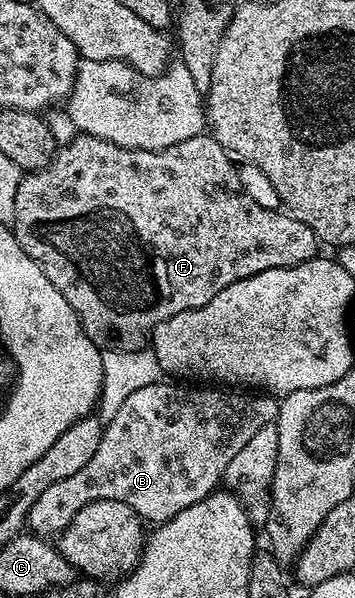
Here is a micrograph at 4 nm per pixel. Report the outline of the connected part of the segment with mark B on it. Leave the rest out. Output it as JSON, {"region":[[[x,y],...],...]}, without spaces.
{"region":[[[161,381],[154,385],[146,385],[146,389],[138,389],[132,396],[126,397],[122,409],[118,409],[118,413],[114,413],[114,421],[104,423],[102,441],[98,444],[94,457],[90,457],[90,461],[86,461],[86,465],[82,465],[82,469],[78,469],[78,473],[73,473],[71,477],[65,477],[63,481],[50,485],[50,489],[45,489],[42,497],[38,497],[38,501],[34,501],[34,505],[30,505],[30,513],[28,514],[28,522],[26,524],[27,530],[31,534],[41,537],[59,536],[60,532],[66,529],[66,525],[70,525],[70,521],[74,521],[74,513],[78,513],[78,509],[103,499],[106,501],[122,501],[122,505],[130,505],[130,509],[137,511],[141,519],[152,525],[164,523],[170,517],[182,513],[182,509],[190,509],[190,505],[202,501],[207,495],[211,495],[213,491],[221,486],[226,473],[226,465],[230,465],[230,461],[234,461],[236,454],[246,446],[246,441],[250,441],[250,437],[254,437],[254,433],[258,433],[258,429],[275,423],[276,416],[280,413],[280,404],[271,394],[244,393],[248,395],[239,395],[236,391],[239,390],[217,389],[212,385],[181,385],[176,381]]]}

